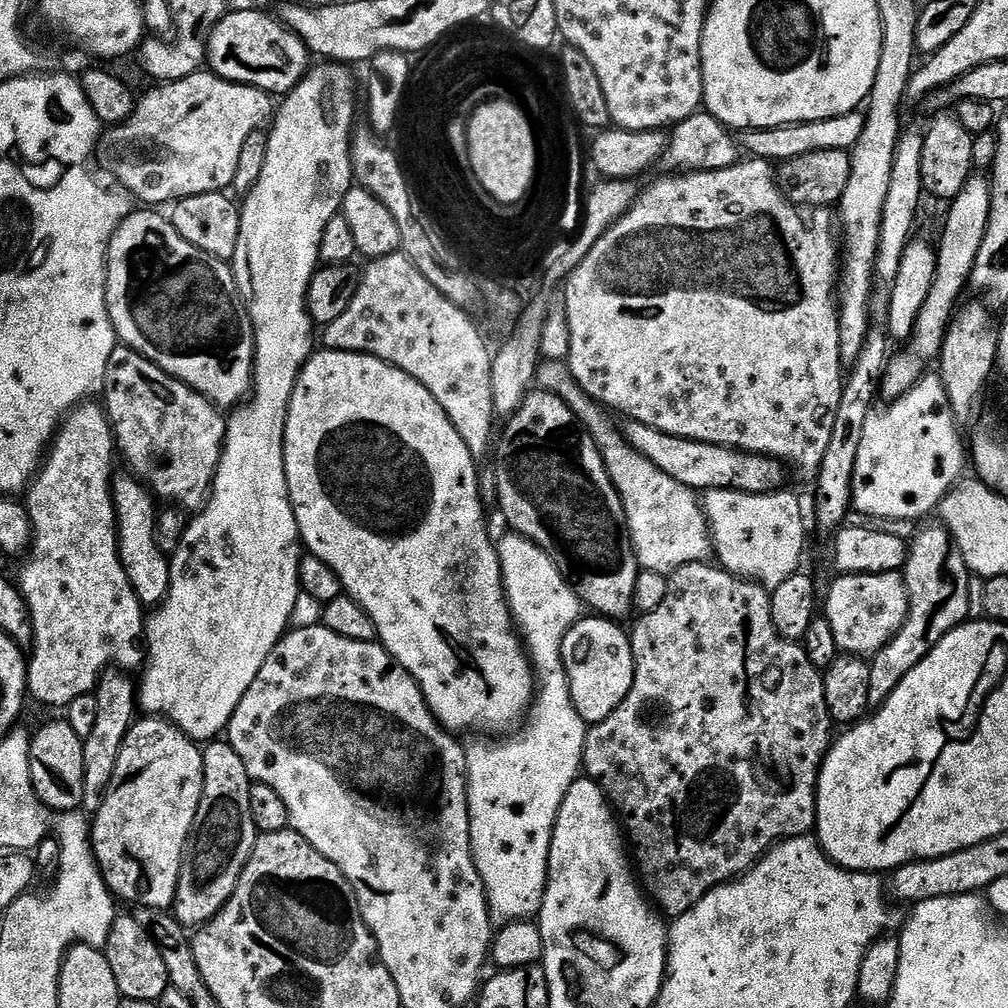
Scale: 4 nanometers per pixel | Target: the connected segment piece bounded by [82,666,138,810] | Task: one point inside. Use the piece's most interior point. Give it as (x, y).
(117, 695)

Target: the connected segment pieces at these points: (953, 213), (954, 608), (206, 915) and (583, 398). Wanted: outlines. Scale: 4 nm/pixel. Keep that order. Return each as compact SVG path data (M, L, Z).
M973 174L968 177L966 186L962 186L962 190L958 190L956 197L947 205L948 217L944 220L944 233L941 234L940 244L936 248L936 273L930 286L930 294L926 294L926 303L922 306L922 314L918 314L911 340L901 347L904 349L897 356L895 353L889 359L888 366L884 369L880 392L888 402L895 402L900 396L905 396L915 384L920 383L929 371L928 363L931 360L933 363L939 357L948 333L948 325L952 323L954 313L961 303L960 295L963 294L964 287L970 284L978 250L982 250L982 238L986 238L993 191L993 181L987 175Z
M936 524L922 529L916 537L911 537L908 563L902 569L910 598L908 617L902 630L894 634L894 638L881 652L871 657L872 706L883 704L884 699L898 686L898 682L902 682L902 678L906 678L906 674L910 674L910 670L914 670L914 666L918 666L918 662L922 662L922 658L926 658L926 654L930 654L930 650L934 650L942 638L946 638L946 634L969 619L968 567L948 529Z
M227 742L209 743L203 753L202 798L198 802L192 833L188 835L174 905L176 920L189 930L199 928L226 906L238 886L238 878L242 878L242 870L254 850L258 835L254 817L250 814L250 786L254 781L242 758L238 758Z
M541 363L538 368L538 384L541 389L564 399L580 423L595 438L606 470L622 498L628 519L628 533L641 569L656 571L667 577L682 566L707 561L714 552L712 534L708 531L708 519L704 516L697 493L682 482L670 478L670 474L660 470L650 457L629 443L623 431L619 427L615 428L604 417L605 409L580 389L563 363Z

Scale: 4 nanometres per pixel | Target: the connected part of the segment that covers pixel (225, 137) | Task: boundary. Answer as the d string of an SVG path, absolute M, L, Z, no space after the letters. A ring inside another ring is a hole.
M201 70L193 76L175 80L173 84L161 83L152 87L156 88L137 99L136 107L124 123L109 127L103 133L102 149L116 175L113 177L137 201L145 200L148 206L168 206L186 196L231 189L242 146L250 133L269 123L274 112L273 97L260 88L224 80L211 70Z

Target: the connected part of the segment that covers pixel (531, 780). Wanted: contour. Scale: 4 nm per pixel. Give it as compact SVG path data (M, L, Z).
M507 535L498 540L500 569L504 575L504 597L508 600L508 608L512 611L512 619L516 621L528 658L538 673L538 687L527 717L528 725L521 732L513 731L512 740L476 738L480 740L474 741L472 745L469 743L466 748L472 857L484 883L484 891L488 893L488 910L496 926L509 924L512 920L527 920L540 911L548 885L550 842L558 810L566 790L570 790L572 783L581 775L584 743L589 730L589 725L580 717L572 701L568 675L560 653L566 634L581 619L582 601L568 579L558 570L556 563L541 548L525 536Z

